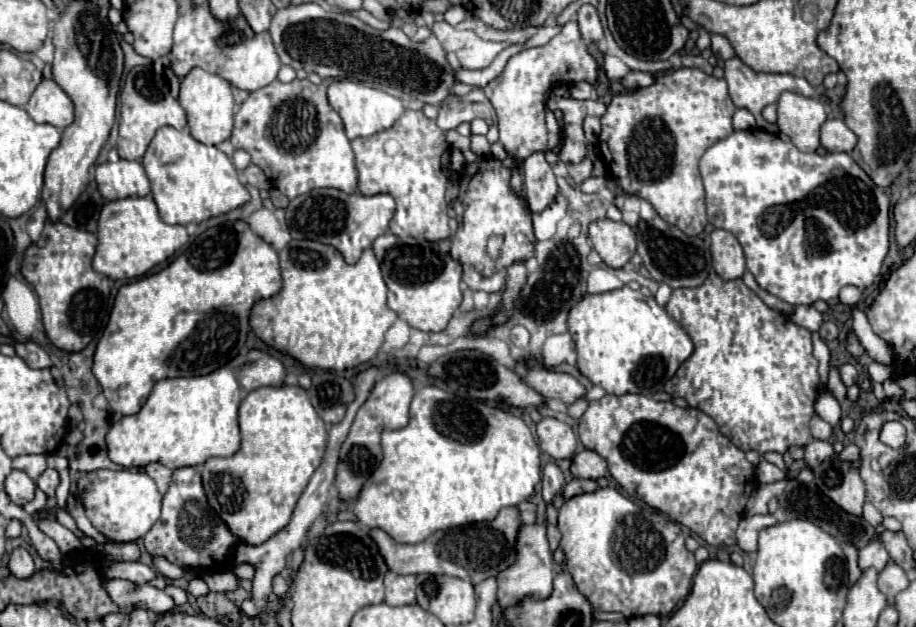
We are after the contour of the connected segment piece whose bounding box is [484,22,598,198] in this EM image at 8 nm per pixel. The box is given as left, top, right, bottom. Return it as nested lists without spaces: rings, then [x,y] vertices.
[[[568,22],[562,26],[560,34],[556,34],[546,46],[528,48],[512,56],[504,72],[484,86],[484,94],[492,102],[496,116],[498,116],[500,142],[504,150],[508,152],[508,156],[516,160],[512,178],[510,178],[510,188],[514,196],[526,198],[524,188],[522,188],[522,172],[520,172],[522,162],[532,152],[548,150],[548,132],[546,132],[546,122],[544,122],[548,92],[552,92],[552,88],[558,84],[572,86],[580,80],[596,84],[596,76],[598,76],[598,64],[588,54],[586,44],[578,32],[578,24]]]

